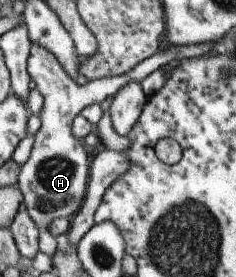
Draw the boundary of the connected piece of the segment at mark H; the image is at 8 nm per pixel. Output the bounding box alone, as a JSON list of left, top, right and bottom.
[16,41,218,256]

